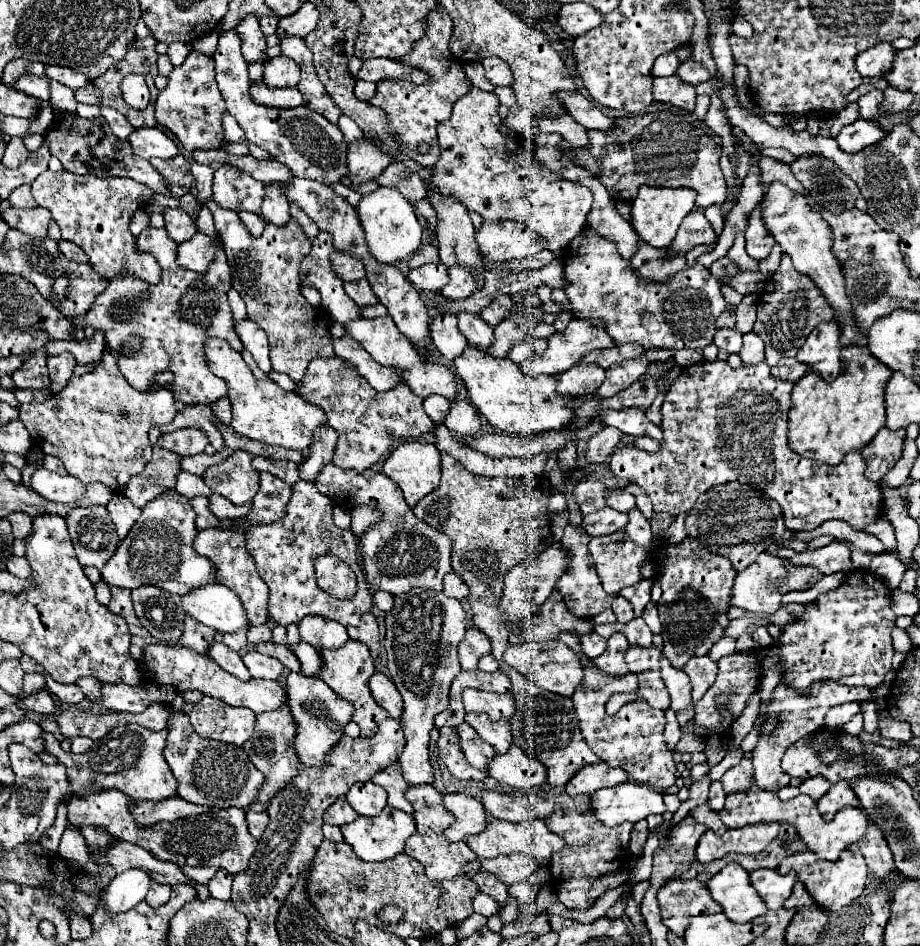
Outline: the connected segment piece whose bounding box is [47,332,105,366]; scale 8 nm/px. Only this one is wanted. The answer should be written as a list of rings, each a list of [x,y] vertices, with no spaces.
[[[95,332],[91,338],[85,338],[81,342],[49,342],[47,354],[61,354],[63,350],[69,350],[77,364],[81,366],[99,366],[101,364],[101,354],[105,348],[105,338],[101,332]]]

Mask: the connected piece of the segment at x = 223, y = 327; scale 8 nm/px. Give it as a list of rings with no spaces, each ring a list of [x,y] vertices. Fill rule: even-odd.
[[[145,228],[137,238],[137,250],[153,254],[159,262],[159,284],[147,284],[131,276],[115,276],[113,280],[109,280],[107,290],[97,296],[95,304],[91,304],[85,314],[65,316],[61,310],[61,302],[67,298],[67,288],[71,282],[71,276],[65,272],[53,282],[53,306],[63,318],[71,320],[77,326],[93,326],[95,330],[101,330],[107,336],[107,346],[115,352],[121,350],[121,342],[139,338],[139,350],[127,352],[117,358],[121,374],[137,390],[145,392],[153,384],[155,372],[171,370],[175,374],[175,380],[167,388],[173,390],[175,400],[181,400],[183,404],[213,404],[219,398],[225,398],[227,382],[215,376],[205,360],[205,342],[211,338],[227,340],[237,352],[243,350],[241,338],[233,328],[231,308],[227,302],[227,292],[231,288],[231,268],[223,248],[215,252],[209,270],[203,274],[191,272],[177,264],[177,243],[161,228]]]

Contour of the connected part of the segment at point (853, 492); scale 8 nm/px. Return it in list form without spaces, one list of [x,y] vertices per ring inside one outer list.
[[[723,360],[693,364],[681,372],[677,384],[671,384],[665,394],[661,406],[661,430],[665,436],[661,450],[649,454],[637,450],[635,446],[627,446],[611,456],[611,470],[617,476],[627,478],[629,482],[643,488],[651,498],[653,512],[667,512],[671,516],[689,512],[699,494],[717,484],[737,480],[759,488],[769,498],[773,498],[781,506],[783,520],[789,530],[813,530],[831,518],[845,520],[855,530],[865,530],[869,524],[881,518],[881,486],[865,478],[865,462],[859,452],[849,452],[837,466],[829,466],[805,458],[789,448],[787,410],[791,406],[793,386],[795,384],[789,380],[773,378],[765,360],[761,364],[741,366],[737,370]]]

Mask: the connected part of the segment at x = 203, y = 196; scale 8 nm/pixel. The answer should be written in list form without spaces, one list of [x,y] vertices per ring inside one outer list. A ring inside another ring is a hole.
[[[191,164],[191,172],[197,180],[197,190],[199,190],[199,204],[203,204],[205,200],[211,198],[211,184],[213,184],[213,168],[205,166],[205,164]]]

